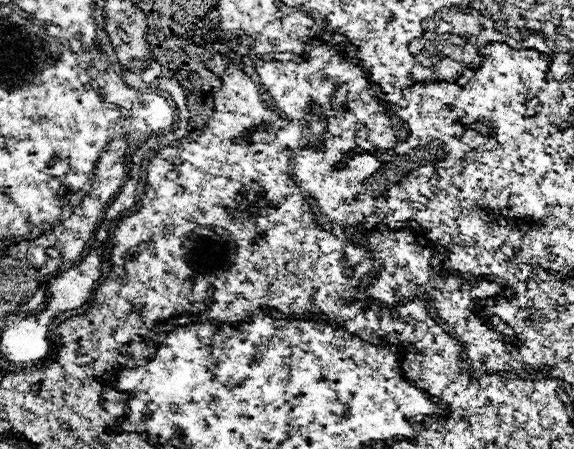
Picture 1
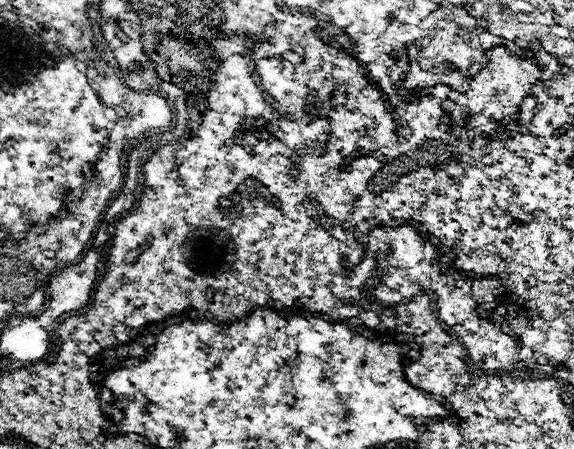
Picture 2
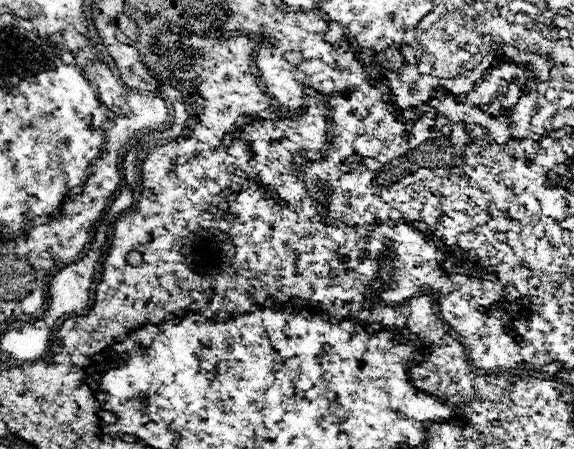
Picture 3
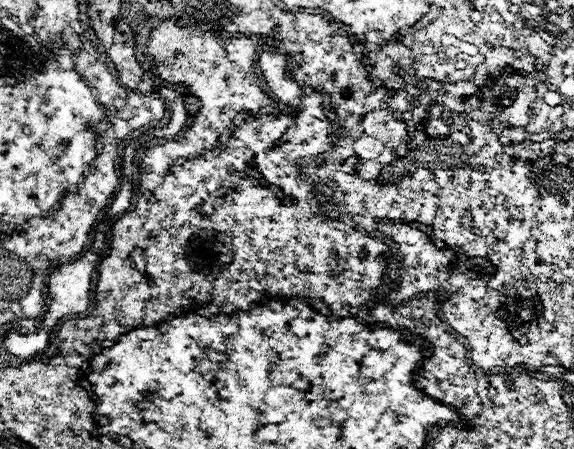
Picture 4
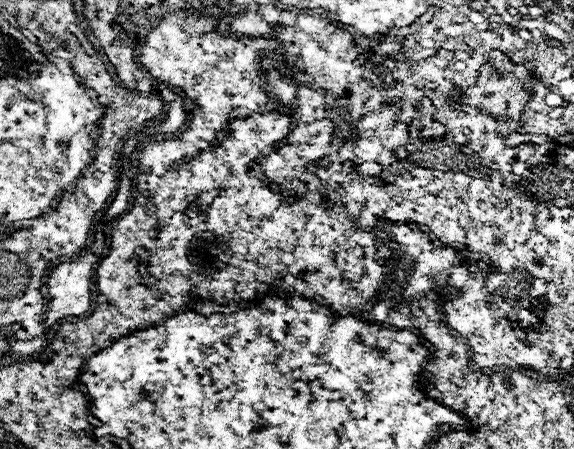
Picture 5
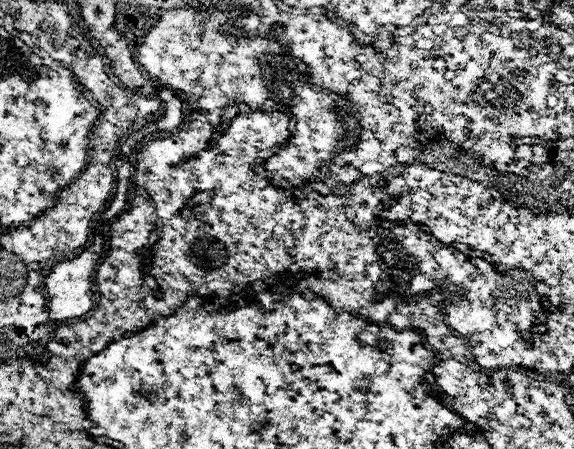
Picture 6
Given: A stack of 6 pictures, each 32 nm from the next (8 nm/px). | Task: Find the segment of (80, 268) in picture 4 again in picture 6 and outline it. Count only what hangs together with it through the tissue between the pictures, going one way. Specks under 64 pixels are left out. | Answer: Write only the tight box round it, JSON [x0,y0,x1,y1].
[46,242,100,322]

